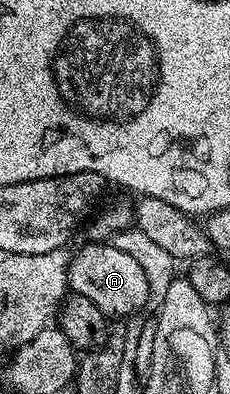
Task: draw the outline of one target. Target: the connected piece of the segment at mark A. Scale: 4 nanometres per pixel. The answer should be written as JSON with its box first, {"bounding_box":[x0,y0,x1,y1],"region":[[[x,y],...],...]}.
{"bounding_box":[69,243,151,319],"region":[[[93,243],[97,245],[85,245],[76,254],[75,252],[69,259],[69,288],[74,293],[83,295],[99,307],[105,316],[110,319],[116,317],[129,317],[132,313],[137,313],[145,304],[151,301],[149,295],[149,284],[147,275],[143,275],[143,267],[127,251],[119,251],[112,243]]]}

